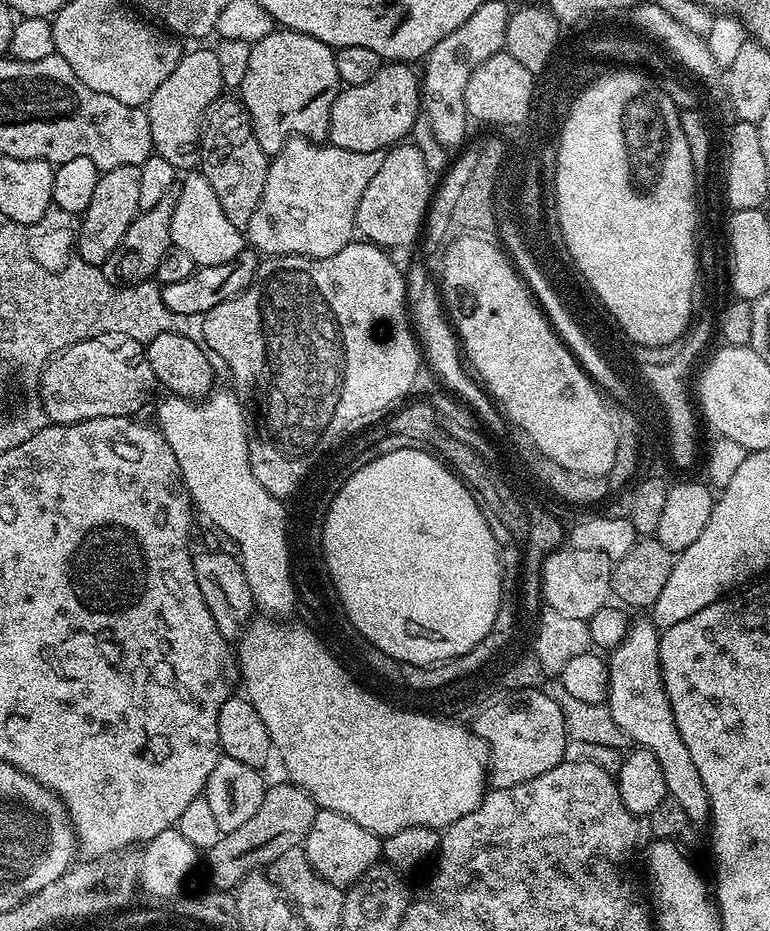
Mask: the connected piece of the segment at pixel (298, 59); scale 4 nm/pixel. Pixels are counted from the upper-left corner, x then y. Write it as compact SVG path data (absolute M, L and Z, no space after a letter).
M280 28L252 45L246 78L242 78L238 96L252 119L258 146L271 158L291 136L307 136L313 142L328 140L330 110L341 87L336 54L331 46L318 42L310 34Z

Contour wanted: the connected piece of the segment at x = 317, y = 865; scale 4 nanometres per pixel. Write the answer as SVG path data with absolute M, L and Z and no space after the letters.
M325 808L317 811L314 826L310 828L310 834L306 834L302 847L316 873L326 882L343 889L362 878L362 874L366 874L366 870L370 870L382 856L381 837L366 830L366 826L358 826L358 822L350 822L350 818Z

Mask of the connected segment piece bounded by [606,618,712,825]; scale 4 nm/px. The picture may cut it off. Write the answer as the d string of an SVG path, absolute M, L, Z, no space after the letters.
M633 619L628 626L628 633L622 638L617 648L611 649L607 657L610 690L606 707L612 720L618 722L620 732L628 735L633 745L649 748L662 766L662 778L666 778L666 790L669 796L680 802L686 810L686 818L693 824L709 823L712 811L706 786L694 767L690 750L678 734L678 722L674 722L674 710L670 710L670 698L662 682L662 670L658 658L661 629L651 619Z

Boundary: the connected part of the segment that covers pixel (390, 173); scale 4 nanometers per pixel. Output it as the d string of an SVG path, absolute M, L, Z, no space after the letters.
M401 142L384 152L378 174L370 178L370 186L366 186L362 202L358 202L356 232L364 235L361 237L367 243L376 244L385 250L404 248L419 238L420 228L422 232L434 200L433 173L428 171L422 150L415 143L408 143Z

